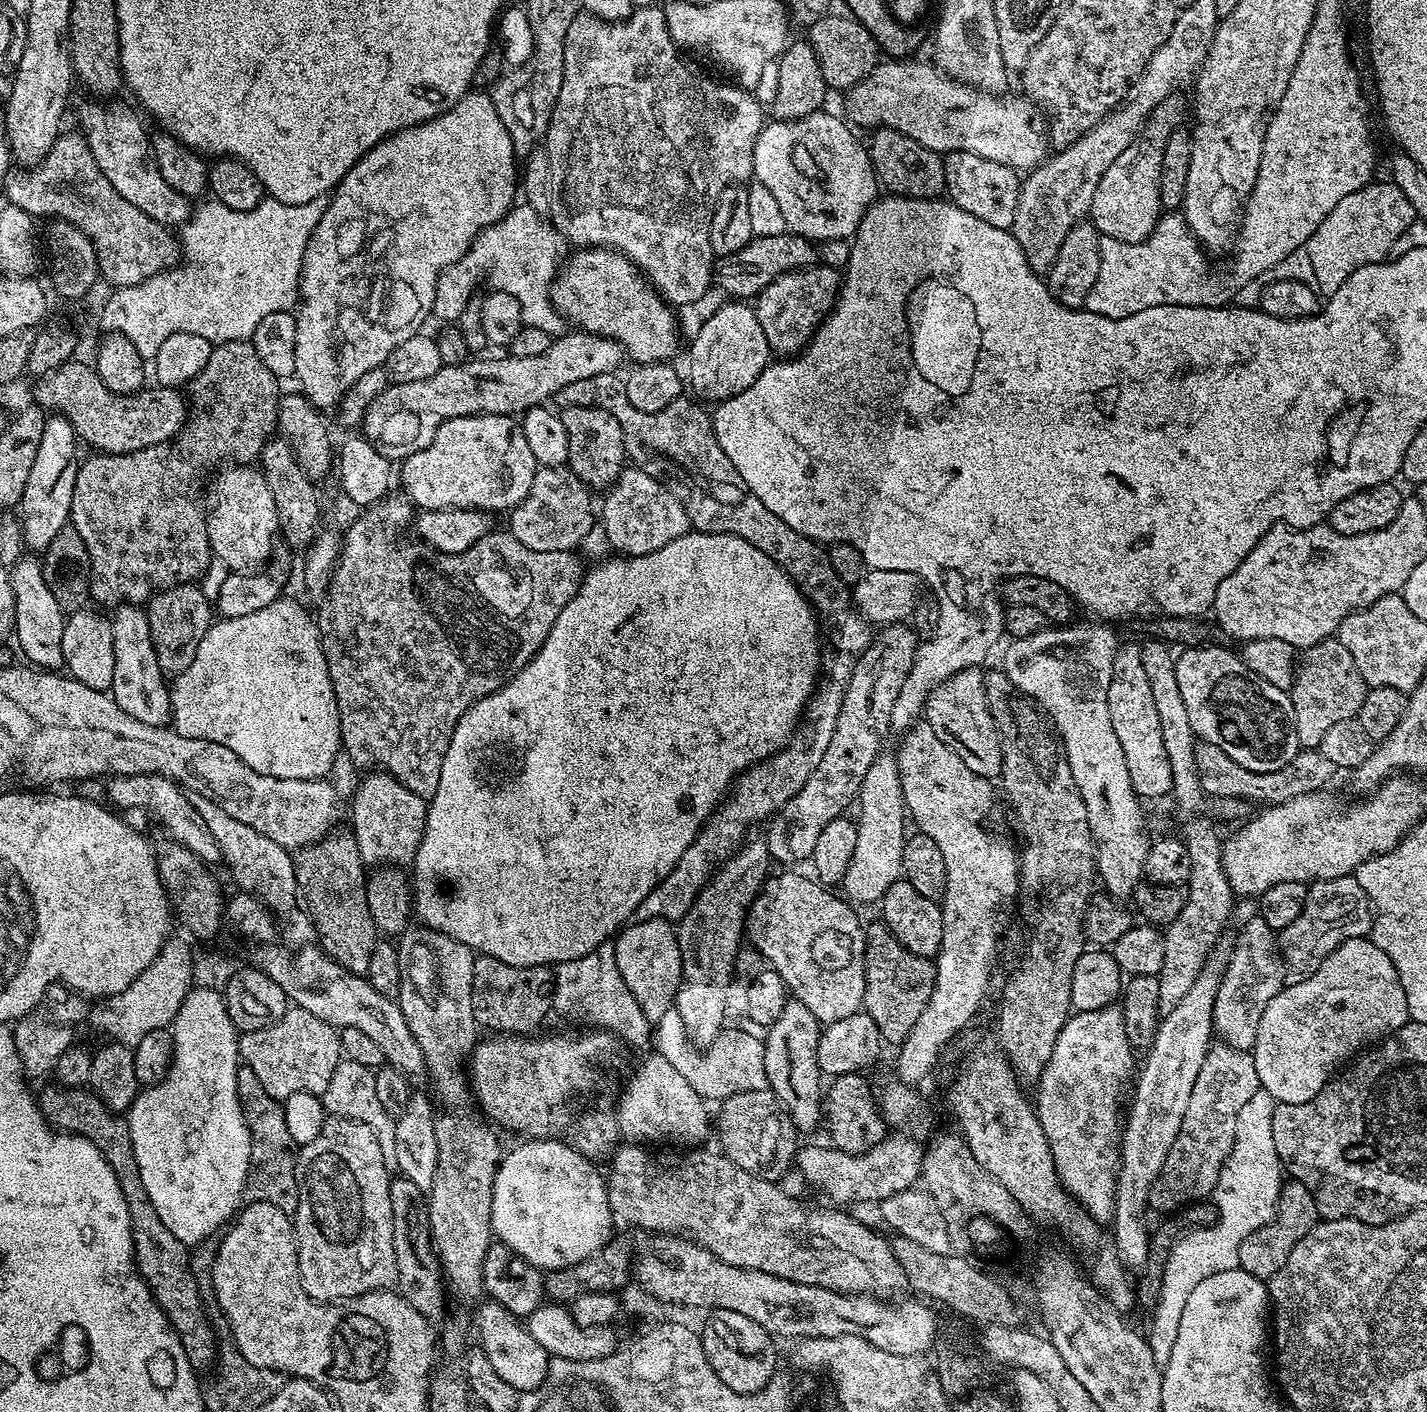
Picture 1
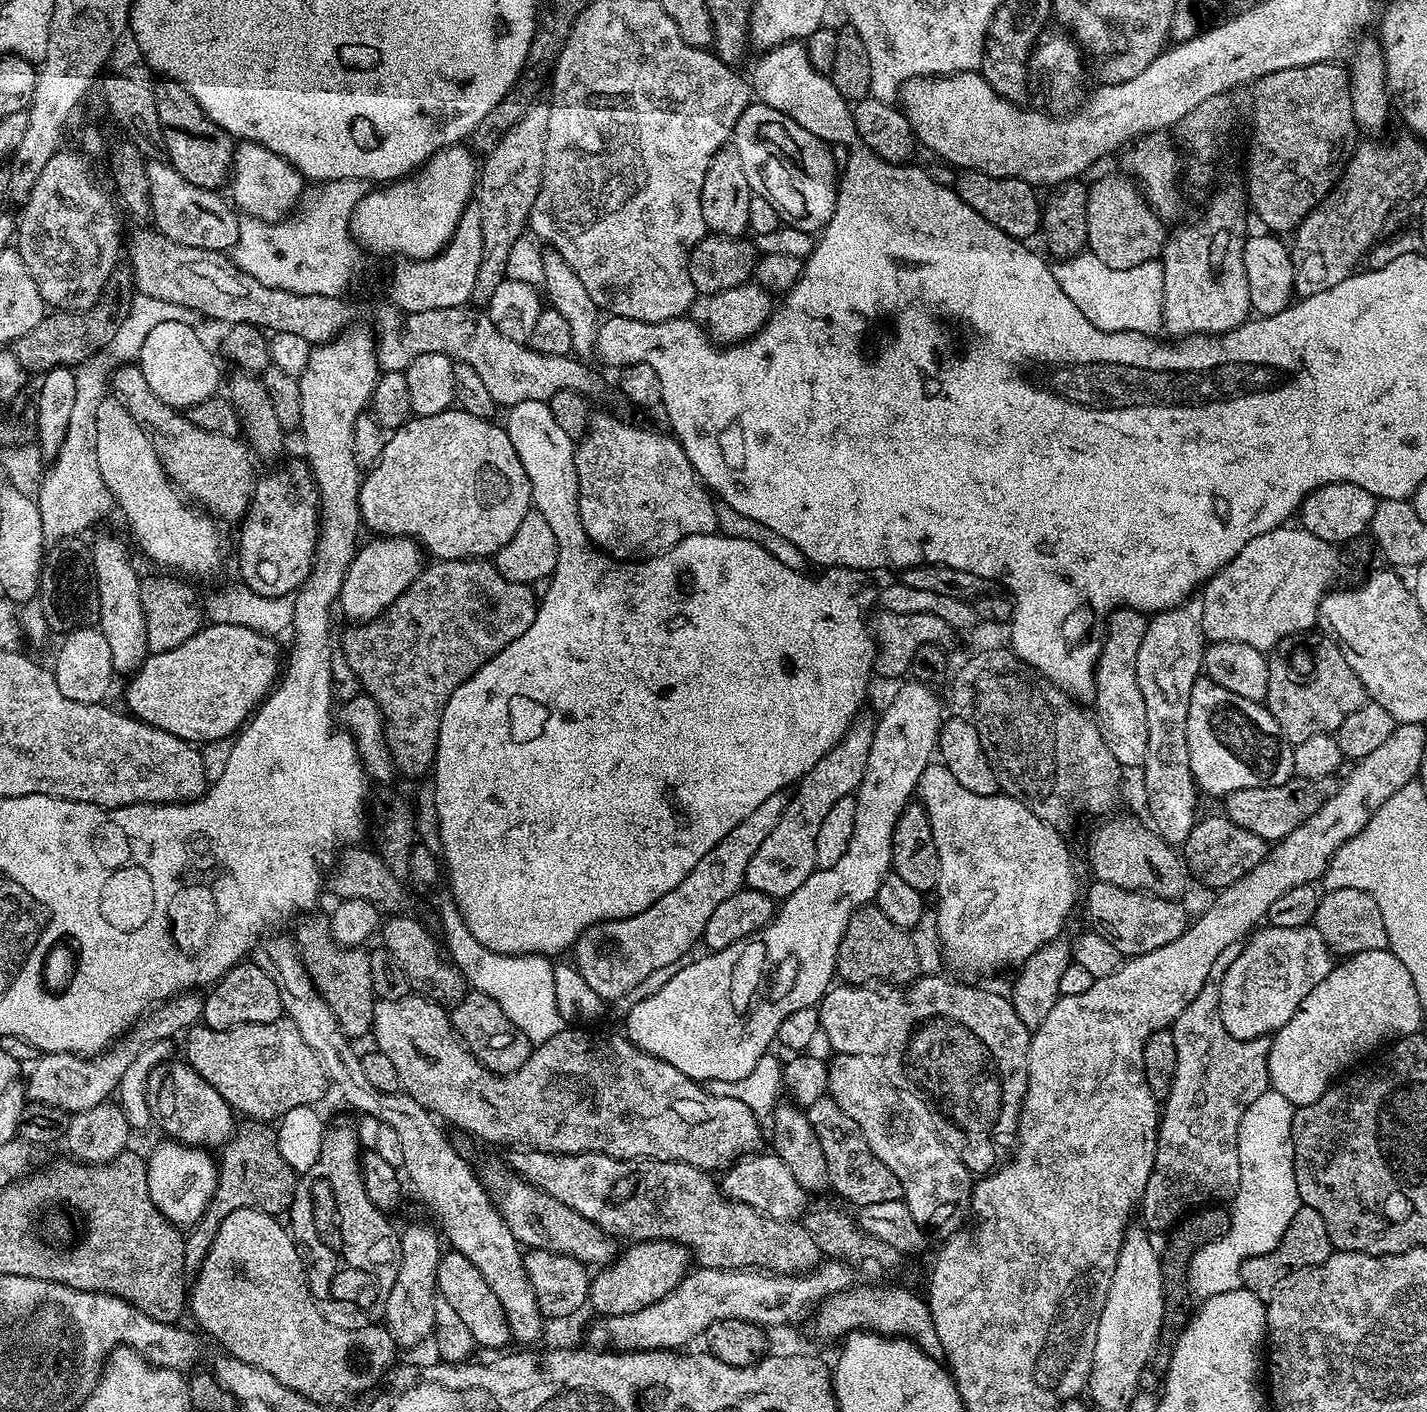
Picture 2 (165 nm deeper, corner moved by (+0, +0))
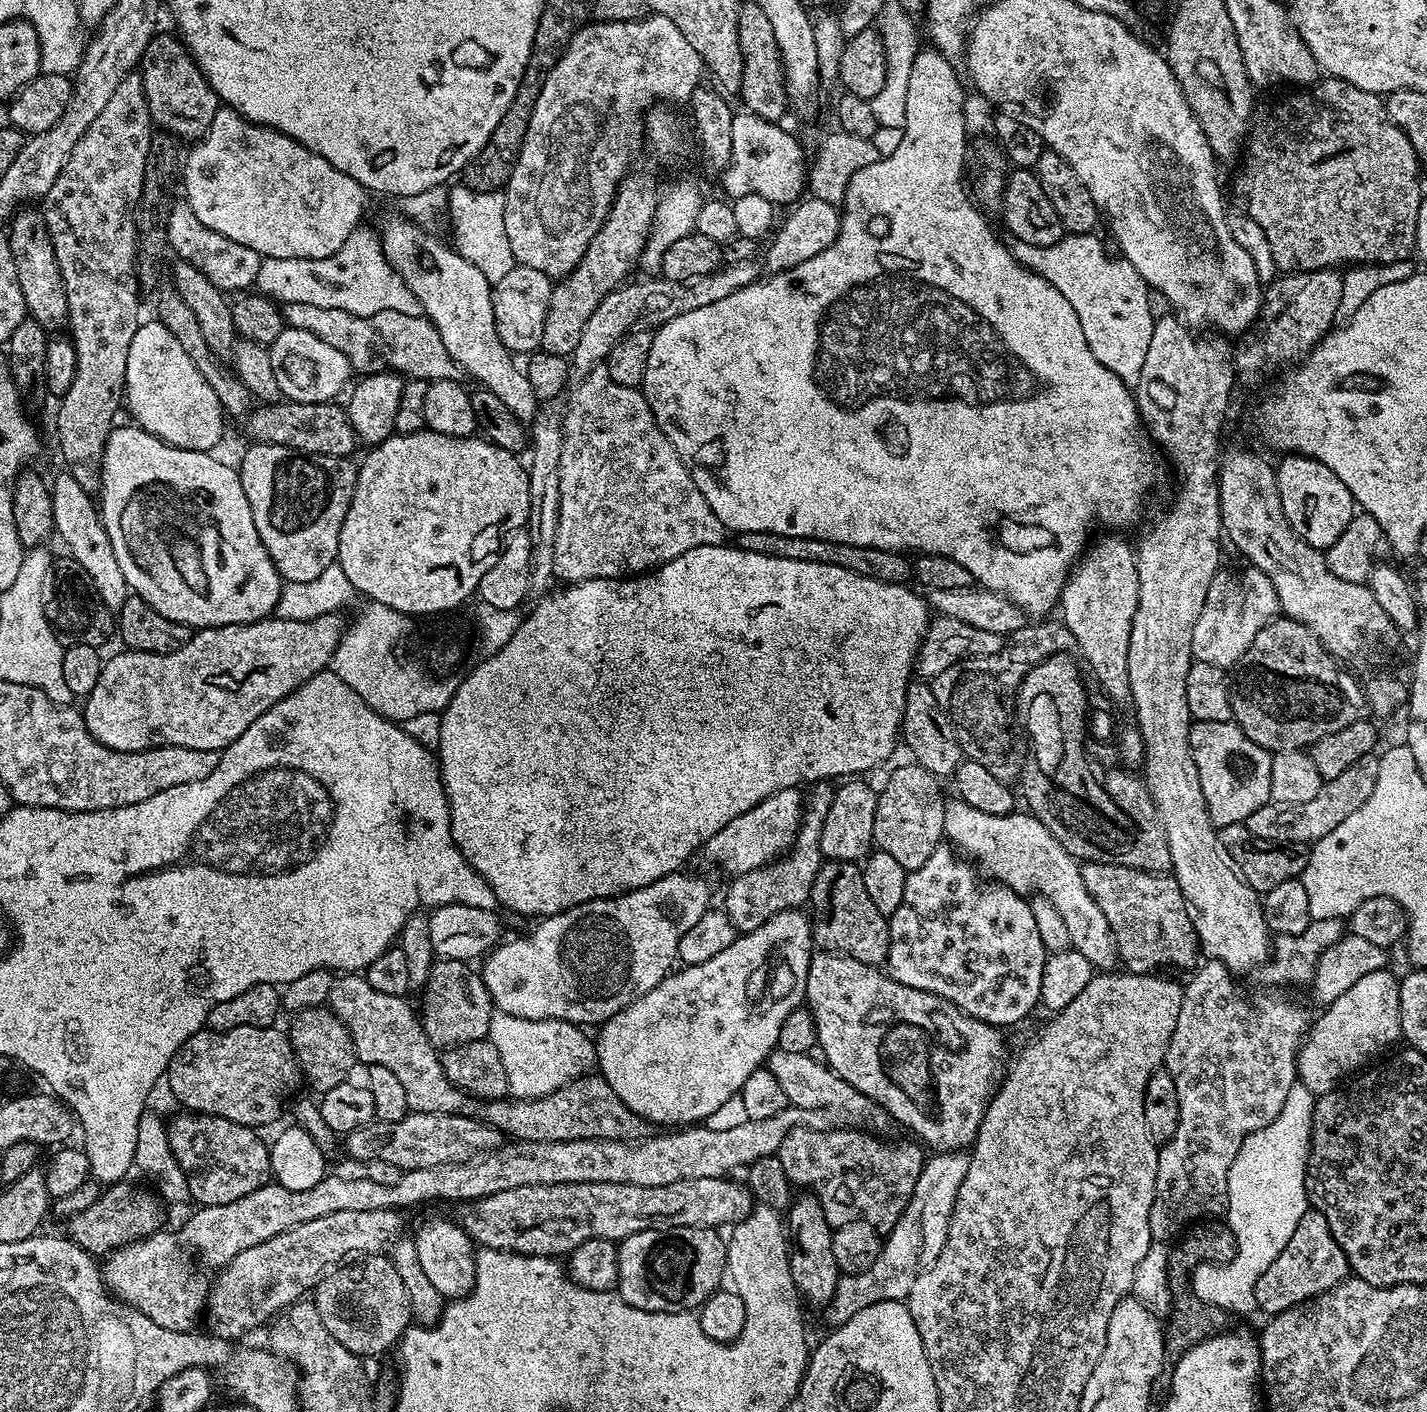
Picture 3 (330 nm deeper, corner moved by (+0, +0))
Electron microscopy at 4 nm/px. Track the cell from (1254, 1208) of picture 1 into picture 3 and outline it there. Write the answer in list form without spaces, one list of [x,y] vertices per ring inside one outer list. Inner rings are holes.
[[[1297,1082],[1290,1086],[1290,1094],[1282,1102],[1282,1110],[1266,1126],[1254,1130],[1242,1142],[1228,1175],[1228,1207],[1226,1209],[1227,1227],[1230,1236],[1236,1239],[1236,1257],[1229,1264],[1205,1262],[1192,1271],[1192,1290],[1198,1298],[1207,1304],[1217,1304],[1229,1314],[1235,1312],[1257,1311],[1254,1298],[1254,1286],[1262,1274],[1266,1274],[1266,1266],[1286,1250],[1286,1242],[1294,1235],[1298,1226],[1298,1218],[1310,1211],[1306,1194],[1306,1166],[1308,1165],[1308,1142],[1312,1136],[1312,1114],[1316,1105],[1316,1095],[1305,1084]]]

